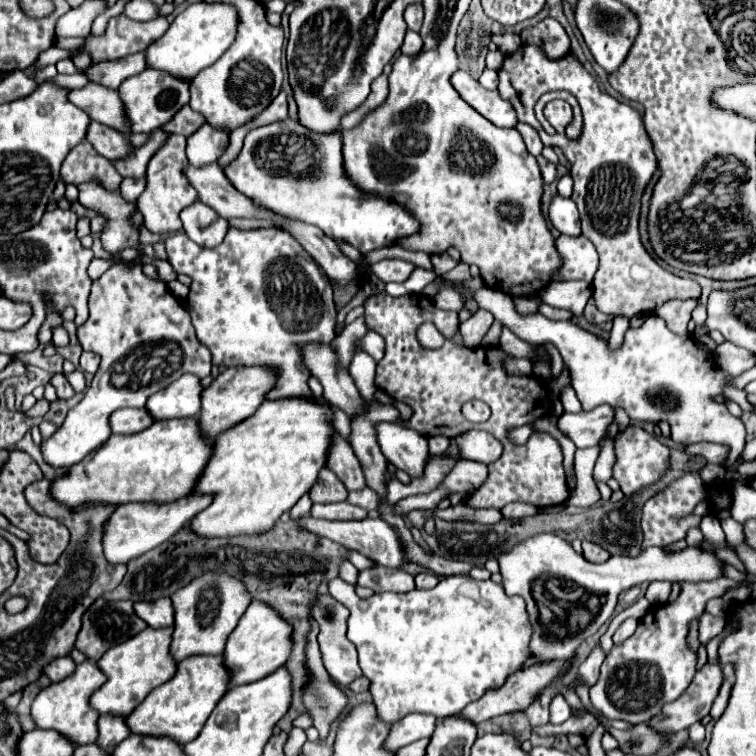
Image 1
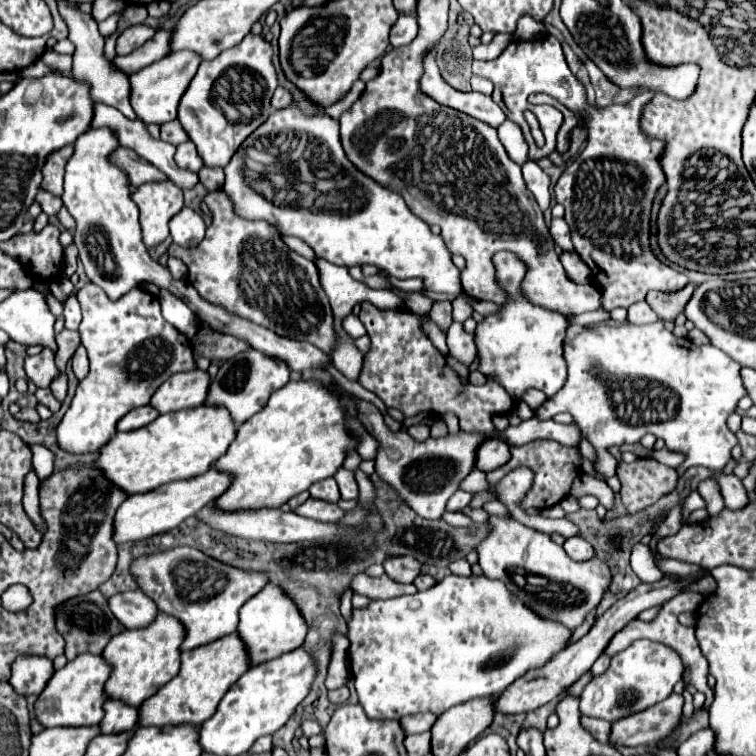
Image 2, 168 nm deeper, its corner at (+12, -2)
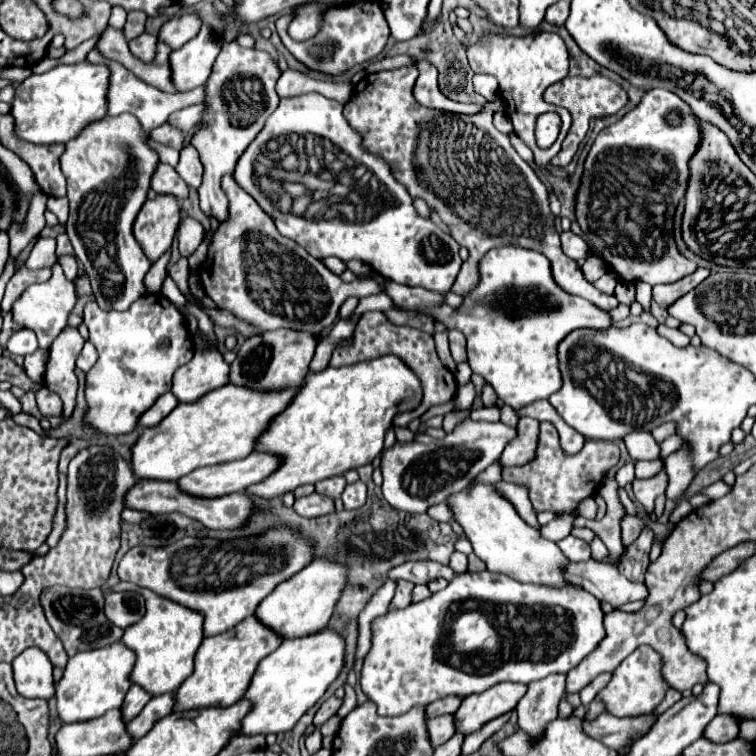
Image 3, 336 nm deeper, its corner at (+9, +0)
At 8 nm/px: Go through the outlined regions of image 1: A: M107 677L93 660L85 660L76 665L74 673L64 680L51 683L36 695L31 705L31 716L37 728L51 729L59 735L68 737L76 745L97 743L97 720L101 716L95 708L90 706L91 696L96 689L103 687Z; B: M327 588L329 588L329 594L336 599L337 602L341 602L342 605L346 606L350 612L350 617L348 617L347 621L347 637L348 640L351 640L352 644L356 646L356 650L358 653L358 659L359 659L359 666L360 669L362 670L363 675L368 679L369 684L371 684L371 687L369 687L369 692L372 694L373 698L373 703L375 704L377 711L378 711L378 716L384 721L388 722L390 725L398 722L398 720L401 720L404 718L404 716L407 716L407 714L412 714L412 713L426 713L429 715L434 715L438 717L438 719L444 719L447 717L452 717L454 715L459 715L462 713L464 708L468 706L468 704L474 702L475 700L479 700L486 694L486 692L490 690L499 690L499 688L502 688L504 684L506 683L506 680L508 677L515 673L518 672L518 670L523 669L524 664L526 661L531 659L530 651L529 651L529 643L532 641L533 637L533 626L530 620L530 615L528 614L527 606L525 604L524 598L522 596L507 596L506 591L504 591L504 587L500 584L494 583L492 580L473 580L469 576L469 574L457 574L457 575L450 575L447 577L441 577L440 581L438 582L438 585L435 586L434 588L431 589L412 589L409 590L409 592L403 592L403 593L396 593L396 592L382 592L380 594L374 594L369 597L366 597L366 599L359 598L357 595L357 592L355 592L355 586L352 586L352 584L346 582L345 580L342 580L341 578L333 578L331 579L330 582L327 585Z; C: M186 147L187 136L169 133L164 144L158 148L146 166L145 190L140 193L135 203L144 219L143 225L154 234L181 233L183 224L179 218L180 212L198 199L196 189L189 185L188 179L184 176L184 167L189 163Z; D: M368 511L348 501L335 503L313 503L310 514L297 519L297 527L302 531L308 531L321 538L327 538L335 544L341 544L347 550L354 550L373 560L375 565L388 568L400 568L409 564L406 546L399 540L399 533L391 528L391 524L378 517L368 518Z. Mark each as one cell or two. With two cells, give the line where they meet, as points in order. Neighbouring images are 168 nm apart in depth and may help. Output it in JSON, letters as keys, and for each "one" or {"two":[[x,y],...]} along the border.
{"A":"one","B":"one","C":"one","D":{"two":[[309,514],[317,518],[340,520],[363,519],[367,517]]}}

